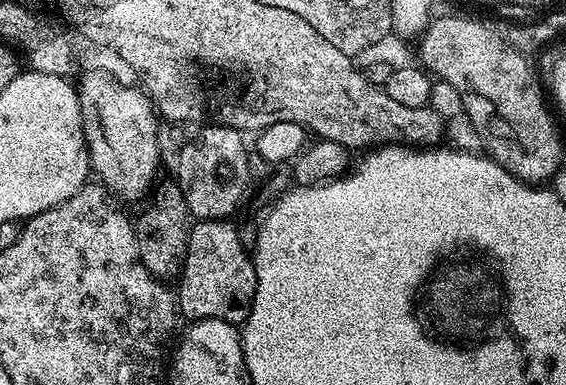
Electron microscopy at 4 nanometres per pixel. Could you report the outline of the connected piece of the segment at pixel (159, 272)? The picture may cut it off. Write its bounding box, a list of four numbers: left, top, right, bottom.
[134,181,192,280]

